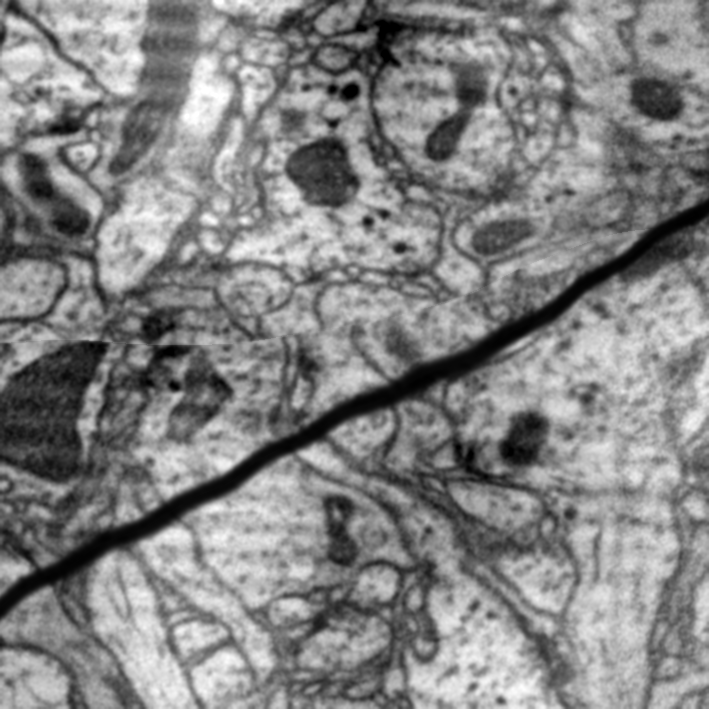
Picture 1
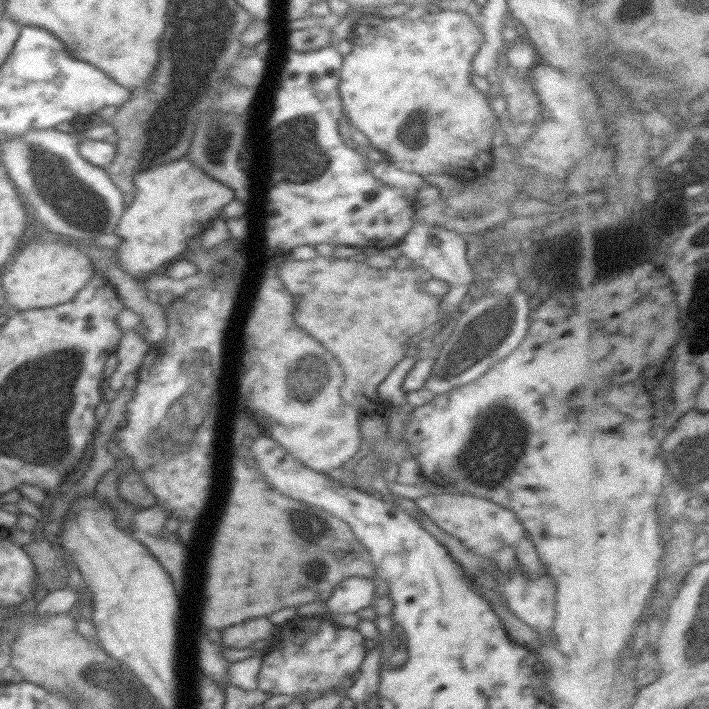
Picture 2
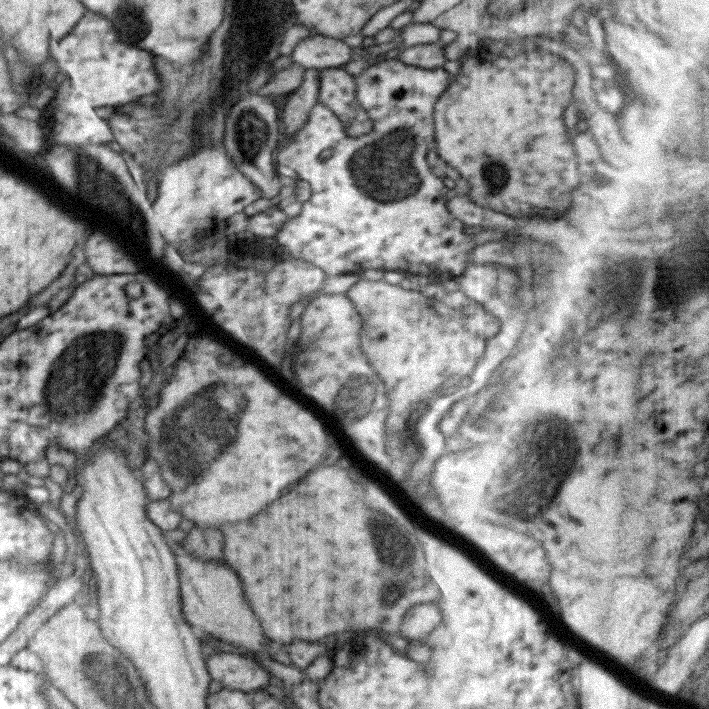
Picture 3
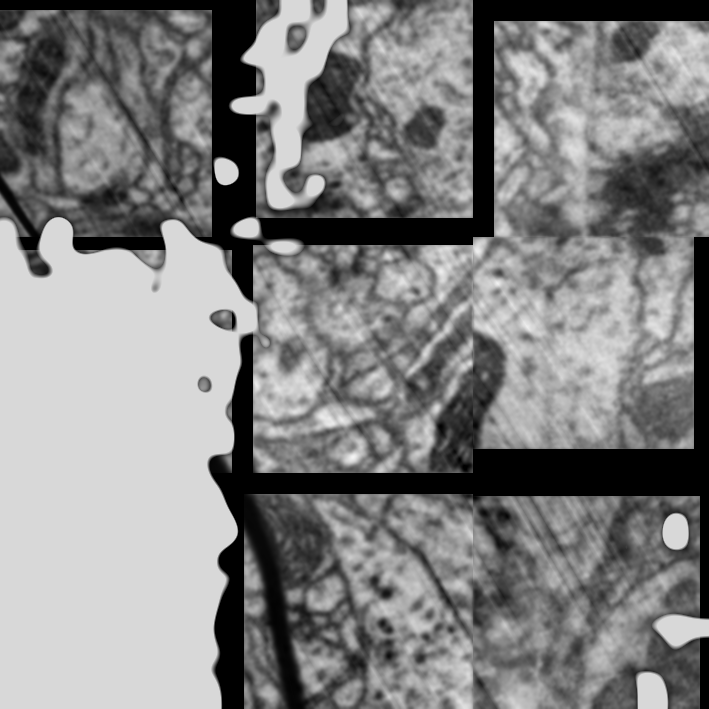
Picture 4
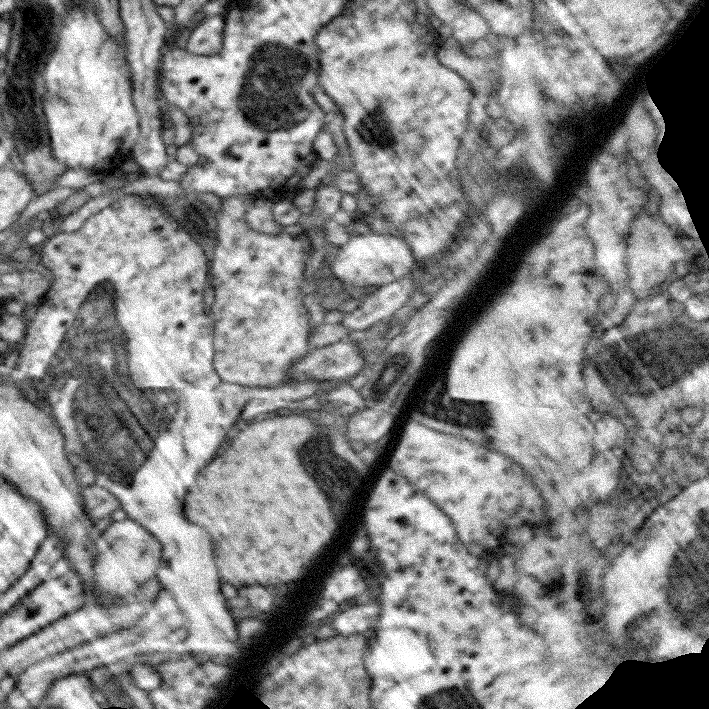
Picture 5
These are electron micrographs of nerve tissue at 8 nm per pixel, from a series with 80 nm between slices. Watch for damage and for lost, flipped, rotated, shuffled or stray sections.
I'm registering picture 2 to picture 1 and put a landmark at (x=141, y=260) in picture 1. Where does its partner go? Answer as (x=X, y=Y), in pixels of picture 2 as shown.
(x=163, y=250)

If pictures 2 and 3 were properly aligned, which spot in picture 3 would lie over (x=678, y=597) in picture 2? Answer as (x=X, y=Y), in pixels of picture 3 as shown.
(x=683, y=647)

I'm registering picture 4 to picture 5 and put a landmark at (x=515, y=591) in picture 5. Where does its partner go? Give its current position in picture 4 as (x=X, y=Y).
(x=482, y=667)

